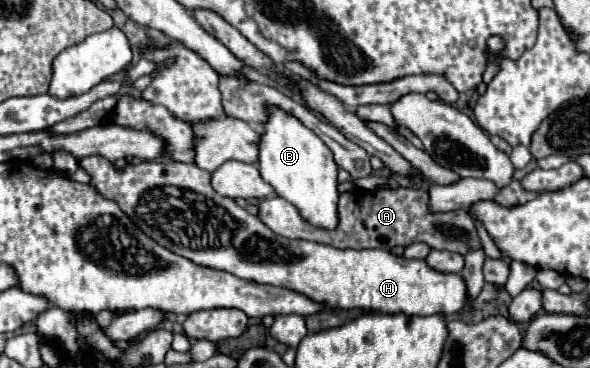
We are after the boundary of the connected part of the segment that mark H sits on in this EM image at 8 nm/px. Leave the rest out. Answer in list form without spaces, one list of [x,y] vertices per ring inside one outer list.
[[[91,155],[91,157],[85,157],[79,161],[79,165],[91,175],[91,185],[97,187],[97,191],[107,197],[107,199],[113,199],[123,213],[129,215],[129,219],[139,227],[143,229],[149,237],[153,237],[159,245],[165,245],[169,251],[181,255],[181,257],[187,257],[191,259],[193,263],[197,265],[203,265],[203,267],[211,267],[211,269],[221,269],[221,271],[227,271],[235,277],[241,277],[241,279],[247,279],[247,281],[255,281],[255,283],[267,283],[267,285],[277,285],[277,287],[285,287],[285,289],[291,289],[291,291],[297,291],[305,297],[309,297],[311,301],[315,303],[321,303],[333,311],[345,311],[345,309],[365,309],[365,311],[381,311],[381,313],[405,313],[405,315],[435,315],[435,313],[445,313],[445,315],[451,315],[451,313],[457,313],[461,311],[465,305],[467,305],[467,291],[465,291],[465,283],[459,275],[453,275],[453,273],[437,273],[435,269],[429,269],[425,265],[425,261],[417,261],[417,259],[403,259],[403,257],[397,257],[389,251],[383,251],[383,249],[375,249],[375,251],[365,251],[365,249],[335,249],[331,245],[321,245],[321,243],[311,243],[311,241],[293,241],[293,239],[287,239],[287,237],[281,237],[277,233],[273,233],[259,217],[247,213],[243,207],[239,207],[233,199],[229,197],[221,197],[219,193],[215,193],[215,189],[211,187],[209,183],[209,173],[205,173],[203,169],[199,169],[197,165],[187,165],[187,163],[177,163],[177,161],[141,161],[141,163],[129,163],[125,165],[123,173],[117,173],[113,169],[113,165],[109,161],[105,161],[105,157],[99,157],[99,155]]]

